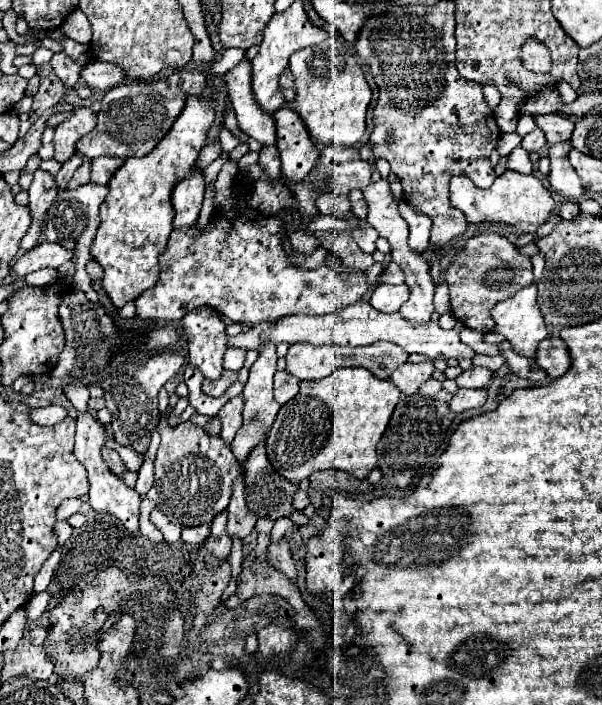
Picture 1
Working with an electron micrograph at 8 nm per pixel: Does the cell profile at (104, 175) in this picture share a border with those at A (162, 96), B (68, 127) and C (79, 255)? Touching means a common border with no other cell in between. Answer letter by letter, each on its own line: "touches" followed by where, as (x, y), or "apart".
A: touches (110, 156)
B: apart
C: touches (98, 183)

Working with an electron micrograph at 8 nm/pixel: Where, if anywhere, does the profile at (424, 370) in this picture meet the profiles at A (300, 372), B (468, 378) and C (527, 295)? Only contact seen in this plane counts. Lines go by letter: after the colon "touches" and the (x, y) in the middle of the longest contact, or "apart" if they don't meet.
A: touches (396, 368)
B: apart
C: apart

